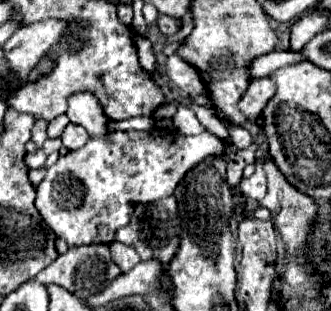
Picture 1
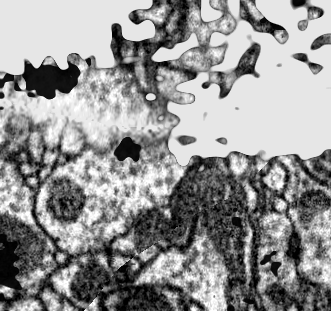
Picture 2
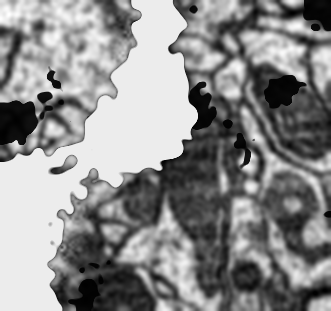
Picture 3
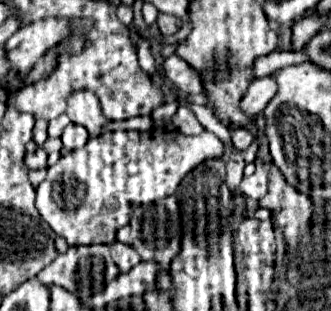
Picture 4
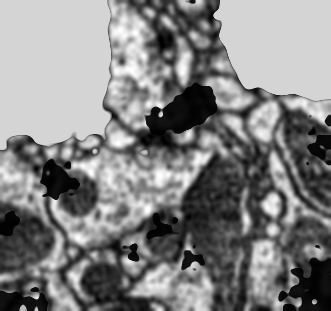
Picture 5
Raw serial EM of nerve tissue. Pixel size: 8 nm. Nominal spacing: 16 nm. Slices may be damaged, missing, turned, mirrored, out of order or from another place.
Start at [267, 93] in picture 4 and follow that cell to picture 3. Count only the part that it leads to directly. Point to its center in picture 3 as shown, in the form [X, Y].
[229, 81]

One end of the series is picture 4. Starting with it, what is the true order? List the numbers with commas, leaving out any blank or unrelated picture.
4, 1, 2, 5, 3

